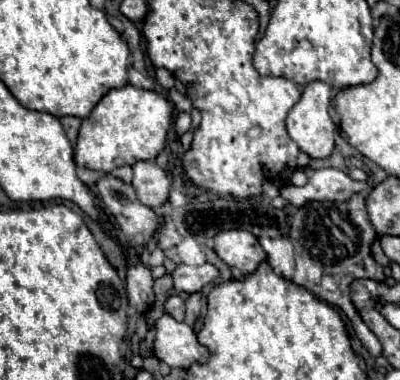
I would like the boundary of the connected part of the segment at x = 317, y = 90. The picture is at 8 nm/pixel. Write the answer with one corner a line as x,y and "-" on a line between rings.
315,80
305,86
301,100
291,108
291,112
287,116
287,132
289,132
291,140
299,146
301,152
305,152
311,158
329,158
335,148
335,124
327,112
331,96
333,96
331,86

